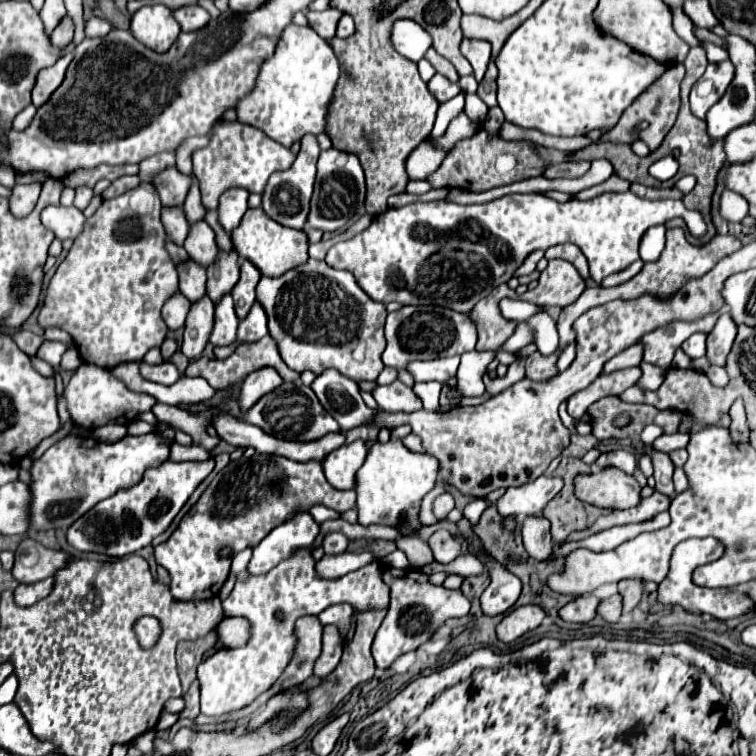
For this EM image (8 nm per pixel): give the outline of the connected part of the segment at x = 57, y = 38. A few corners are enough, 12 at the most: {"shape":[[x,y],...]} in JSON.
{"shape":[[65,16],[51,32],[55,46],[69,46],[73,40],[75,24]]}

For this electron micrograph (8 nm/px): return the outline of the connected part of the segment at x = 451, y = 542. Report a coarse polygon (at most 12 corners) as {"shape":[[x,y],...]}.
{"shape":[[447,530],[429,538],[435,560],[449,564],[461,556],[461,544]]}

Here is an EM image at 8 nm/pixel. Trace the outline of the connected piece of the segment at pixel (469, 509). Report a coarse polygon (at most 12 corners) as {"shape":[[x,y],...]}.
{"shape":[[475,498],[465,506],[463,516],[471,524],[479,522],[489,504]]}

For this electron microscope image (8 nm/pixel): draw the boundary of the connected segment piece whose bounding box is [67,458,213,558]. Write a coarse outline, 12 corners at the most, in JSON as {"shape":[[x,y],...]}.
{"shape":[[165,460],[67,528],[81,552],[133,554],[165,532],[207,462]]}

